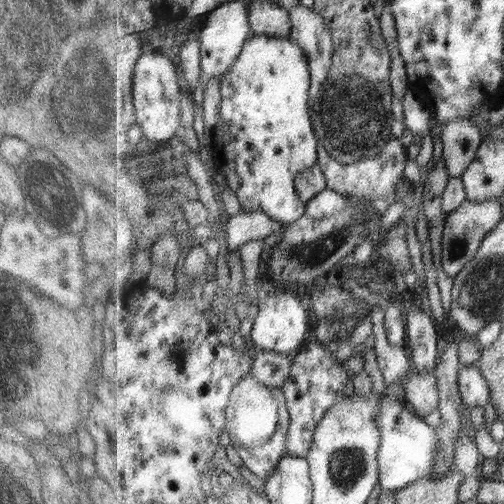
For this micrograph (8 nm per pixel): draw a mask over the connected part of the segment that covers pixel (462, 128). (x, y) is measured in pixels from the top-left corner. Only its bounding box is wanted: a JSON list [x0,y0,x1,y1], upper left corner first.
[442,118,483,178]

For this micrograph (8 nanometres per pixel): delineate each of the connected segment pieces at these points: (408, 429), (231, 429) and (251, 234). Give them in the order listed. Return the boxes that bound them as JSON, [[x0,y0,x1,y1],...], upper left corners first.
[[377,394,439,490],[226,373,291,480],[225,210,285,250]]

